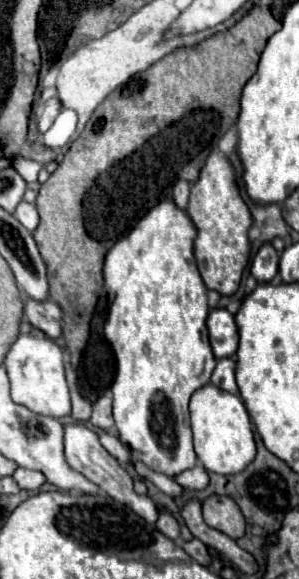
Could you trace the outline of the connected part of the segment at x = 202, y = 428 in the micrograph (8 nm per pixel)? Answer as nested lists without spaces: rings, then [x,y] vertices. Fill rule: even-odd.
[[[205,384],[197,392],[193,392],[189,402],[189,412],[191,412],[195,454],[197,460],[205,466],[205,470],[231,476],[239,474],[247,464],[251,464],[251,460],[255,458],[253,426],[239,396],[223,392],[213,384]]]

